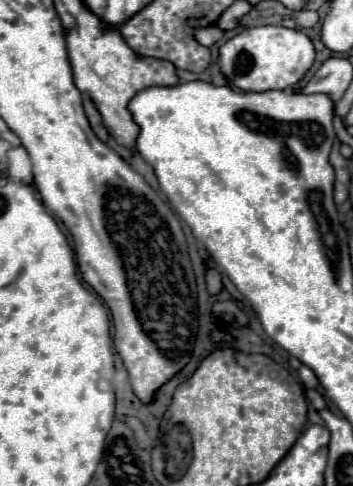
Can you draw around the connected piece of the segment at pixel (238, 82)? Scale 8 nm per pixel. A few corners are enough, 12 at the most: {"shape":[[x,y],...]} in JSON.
{"shape":[[248,27],[220,47],[242,91],[288,89],[308,73],[310,37]]}

